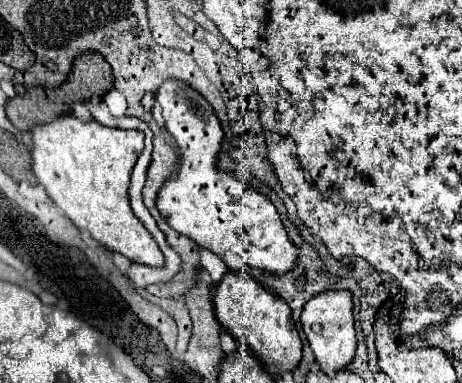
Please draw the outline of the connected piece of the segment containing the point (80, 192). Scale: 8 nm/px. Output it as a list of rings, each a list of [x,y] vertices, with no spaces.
[[[68,114],[68,116],[56,118],[54,122],[50,122],[46,126],[34,126],[32,140],[34,140],[34,152],[32,152],[34,174],[36,174],[38,182],[46,188],[52,202],[74,222],[76,228],[88,230],[96,242],[110,248],[112,252],[120,252],[122,256],[130,258],[132,262],[154,266],[154,268],[164,266],[164,254],[160,252],[152,234],[144,228],[144,224],[132,212],[130,198],[128,198],[132,166],[136,164],[136,154],[140,154],[140,150],[144,150],[142,132],[108,128],[96,120],[84,124],[78,118],[74,118],[72,114]]]

